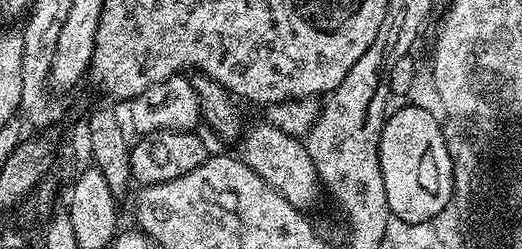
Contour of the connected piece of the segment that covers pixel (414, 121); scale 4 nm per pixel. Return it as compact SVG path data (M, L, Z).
M407 103L406 108L398 108L389 113L386 124L380 134L380 170L384 174L384 194L388 198L391 216L404 222L428 223L434 220L453 193L453 162L446 145L448 136L442 133L440 120L418 109L416 105Z

